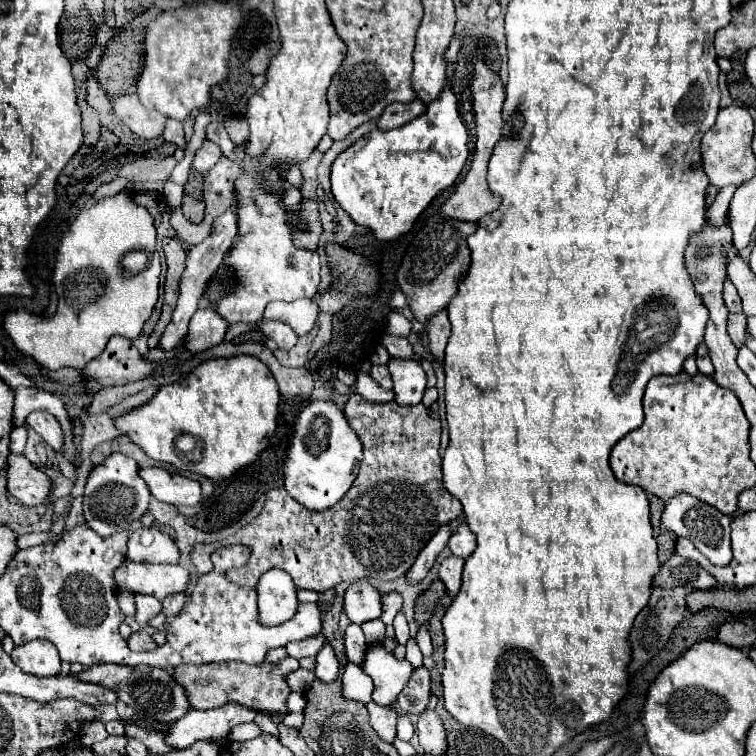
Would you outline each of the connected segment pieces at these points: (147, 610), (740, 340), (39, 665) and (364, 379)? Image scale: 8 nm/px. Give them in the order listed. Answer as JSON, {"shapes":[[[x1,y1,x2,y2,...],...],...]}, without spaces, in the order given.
{"shapes":[[[136,594,136,622,146,628,150,626,150,620,162,612,162,602,154,596,146,596,146,594]],[[728,314,728,334,732,338,732,342,736,344,736,348,742,348,744,344,744,334,746,334,746,316,740,314]],[[32,640,12,650,12,660,26,674,56,676,60,674,60,656,48,640]],[[358,372,354,392,358,392,360,396,364,396,364,398,368,398,372,402,392,400,392,392,390,390,384,390,368,372]]]}

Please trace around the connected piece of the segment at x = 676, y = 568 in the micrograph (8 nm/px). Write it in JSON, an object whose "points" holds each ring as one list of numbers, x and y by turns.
{"points":[[674,554,670,560,666,560,654,576,652,586,660,588,674,588,674,586,684,586,688,590,706,590,714,588,716,580,698,564]]}

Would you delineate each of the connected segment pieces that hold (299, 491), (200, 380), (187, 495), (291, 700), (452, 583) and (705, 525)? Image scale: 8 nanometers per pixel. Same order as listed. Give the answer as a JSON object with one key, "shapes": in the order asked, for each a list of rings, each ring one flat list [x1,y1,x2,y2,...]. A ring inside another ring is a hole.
{"shapes":[[[312,400,294,426,294,436,284,460,284,488,290,498,312,512,332,508,352,486,362,462,362,444,346,424,342,410,328,400]],[[210,358,178,382,160,386,148,402,118,416,114,426,150,458,222,480,252,464,268,446,278,424,278,402,278,384,258,358]],[[142,468,140,476,148,484,152,496,172,506,196,506,202,500,200,482,182,474,170,474,164,468]],[[292,692,292,694,288,696,288,710,290,710,290,712,302,712,304,704,306,704,306,698,304,698,302,692]],[[448,556,442,560,440,564,440,580,444,582,446,590,456,596,458,594,458,588,460,588,460,576,462,576,462,566,464,566,464,560,458,558,458,556]],[[678,494,672,500,666,502,666,508,662,512,660,526,674,532,676,536,690,538,694,546,714,564,714,566,728,566,732,562,732,546,730,546,730,522,732,516,718,512,714,506,696,500,690,494]]]}

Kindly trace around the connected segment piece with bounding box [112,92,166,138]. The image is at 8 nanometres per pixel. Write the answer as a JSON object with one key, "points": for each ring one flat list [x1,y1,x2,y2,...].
{"points":[[134,92,114,98,112,110,140,138,158,138,164,130,166,118,160,112,150,112,142,108]]}

